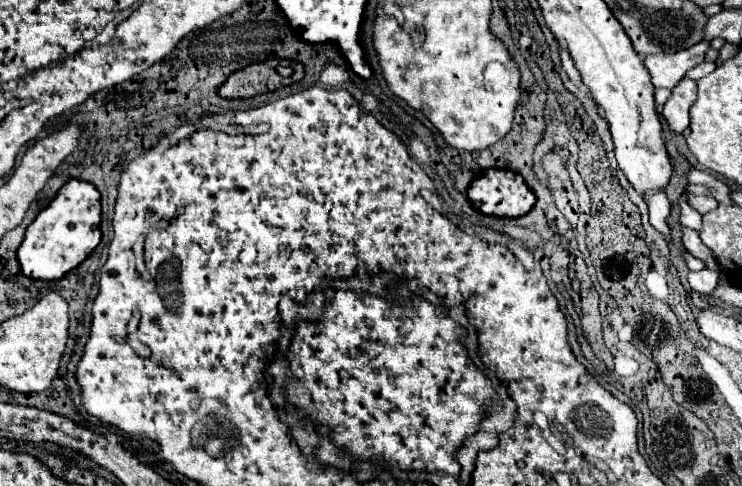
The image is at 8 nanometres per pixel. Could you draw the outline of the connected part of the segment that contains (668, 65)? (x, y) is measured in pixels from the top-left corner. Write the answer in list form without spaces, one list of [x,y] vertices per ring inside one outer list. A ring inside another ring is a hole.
[[[698,43],[690,49],[676,51],[676,53],[658,53],[658,55],[646,55],[644,65],[650,71],[652,85],[656,89],[666,87],[672,89],[688,69],[704,61],[704,53],[710,45],[708,43]]]

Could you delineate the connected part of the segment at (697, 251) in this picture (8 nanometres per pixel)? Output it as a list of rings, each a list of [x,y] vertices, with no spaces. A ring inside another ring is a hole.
[[[682,227],[682,243],[694,257],[700,257],[702,261],[706,261],[708,269],[718,269],[718,263],[714,261],[714,257],[710,257],[710,249],[706,249],[706,245],[702,245],[696,231],[692,231],[688,227]]]

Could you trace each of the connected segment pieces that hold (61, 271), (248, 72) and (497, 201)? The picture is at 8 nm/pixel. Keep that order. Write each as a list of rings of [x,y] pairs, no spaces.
[[[70,179],[52,203],[38,213],[38,217],[28,225],[26,237],[18,249],[18,263],[22,273],[30,279],[56,281],[66,273],[76,269],[100,243],[100,193],[92,183]]]
[[[264,61],[264,63],[248,65],[246,69],[232,73],[220,85],[218,95],[226,97],[226,99],[238,99],[238,97],[248,99],[248,97],[254,97],[260,93],[268,93],[268,91],[276,91],[280,87],[292,85],[304,77],[302,65],[296,65],[294,73],[290,77],[278,75],[278,71],[276,71],[278,65],[280,63],[276,63],[276,61]]]
[[[488,169],[470,183],[468,201],[484,215],[522,217],[534,207],[536,195],[518,173],[508,169]]]

